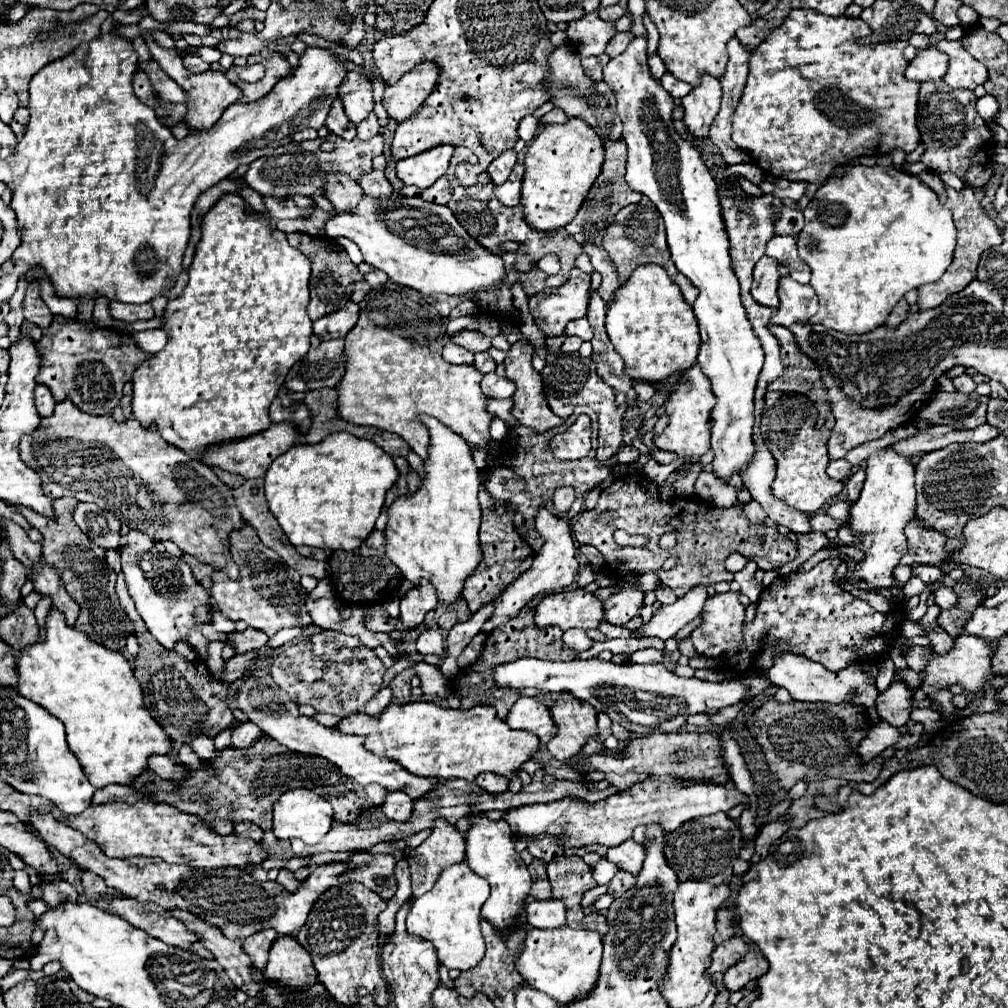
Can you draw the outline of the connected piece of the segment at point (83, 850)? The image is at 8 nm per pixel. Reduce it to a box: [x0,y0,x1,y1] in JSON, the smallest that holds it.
[27,813,351,939]

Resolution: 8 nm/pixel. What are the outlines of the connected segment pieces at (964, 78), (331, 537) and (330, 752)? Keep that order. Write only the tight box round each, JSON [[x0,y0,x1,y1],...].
[[937,39,987,91],[265,433,399,549],[233,675,439,801]]

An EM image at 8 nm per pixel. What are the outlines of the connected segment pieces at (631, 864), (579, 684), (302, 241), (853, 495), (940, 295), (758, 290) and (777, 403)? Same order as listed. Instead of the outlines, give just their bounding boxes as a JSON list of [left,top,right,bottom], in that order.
[[607,839,645,875],[495,657,751,735],[287,233,363,321],[845,469,865,503],[917,185,1003,311],[751,257,779,307],[761,391,843,515]]

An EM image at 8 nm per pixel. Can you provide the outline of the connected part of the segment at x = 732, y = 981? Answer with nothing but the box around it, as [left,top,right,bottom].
[725,951,769,991]

